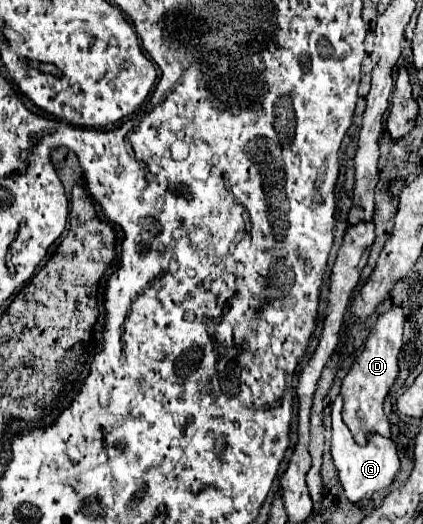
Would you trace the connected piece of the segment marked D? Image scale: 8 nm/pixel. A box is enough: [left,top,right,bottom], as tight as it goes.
[341,305,405,445]

